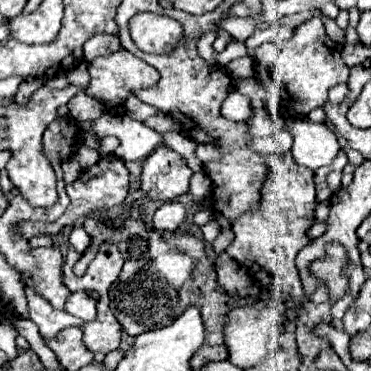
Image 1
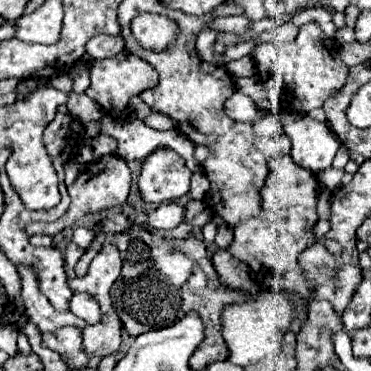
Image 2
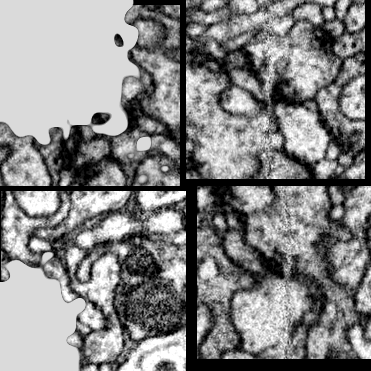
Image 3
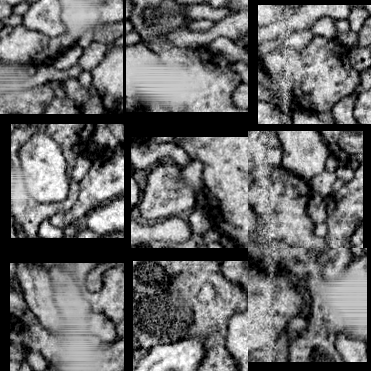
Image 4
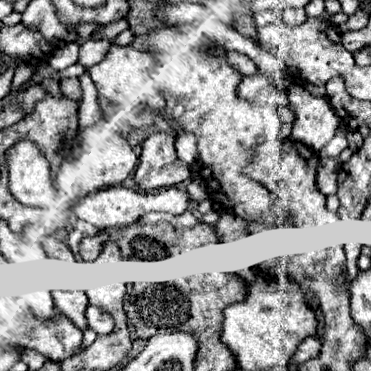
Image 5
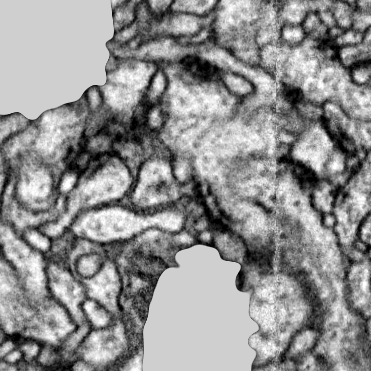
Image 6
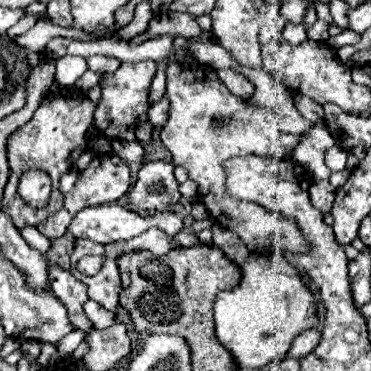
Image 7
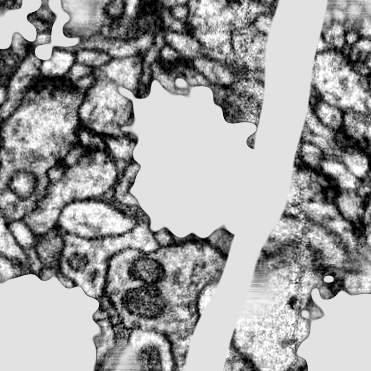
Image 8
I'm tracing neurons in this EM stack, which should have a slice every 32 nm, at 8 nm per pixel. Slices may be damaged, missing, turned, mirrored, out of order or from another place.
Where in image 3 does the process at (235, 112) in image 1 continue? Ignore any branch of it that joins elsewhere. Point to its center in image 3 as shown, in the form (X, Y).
(236, 102)

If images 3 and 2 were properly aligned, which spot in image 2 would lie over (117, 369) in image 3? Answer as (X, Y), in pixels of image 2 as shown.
(116, 364)

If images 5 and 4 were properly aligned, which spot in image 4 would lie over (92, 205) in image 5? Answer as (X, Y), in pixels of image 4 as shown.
(101, 213)

